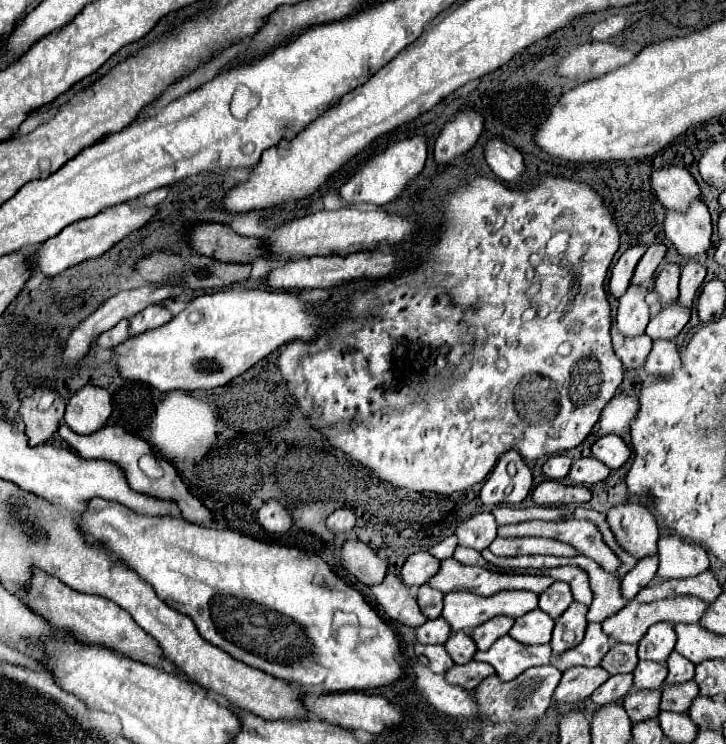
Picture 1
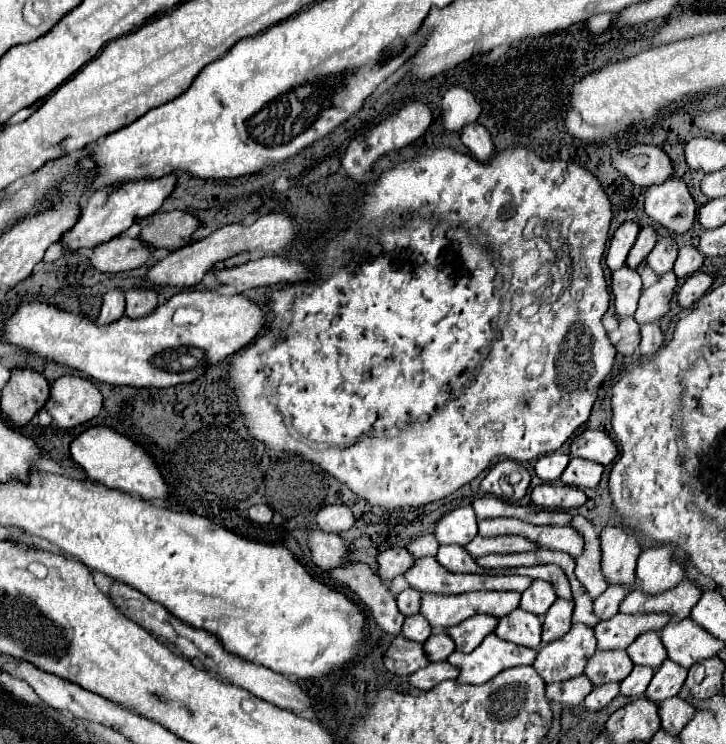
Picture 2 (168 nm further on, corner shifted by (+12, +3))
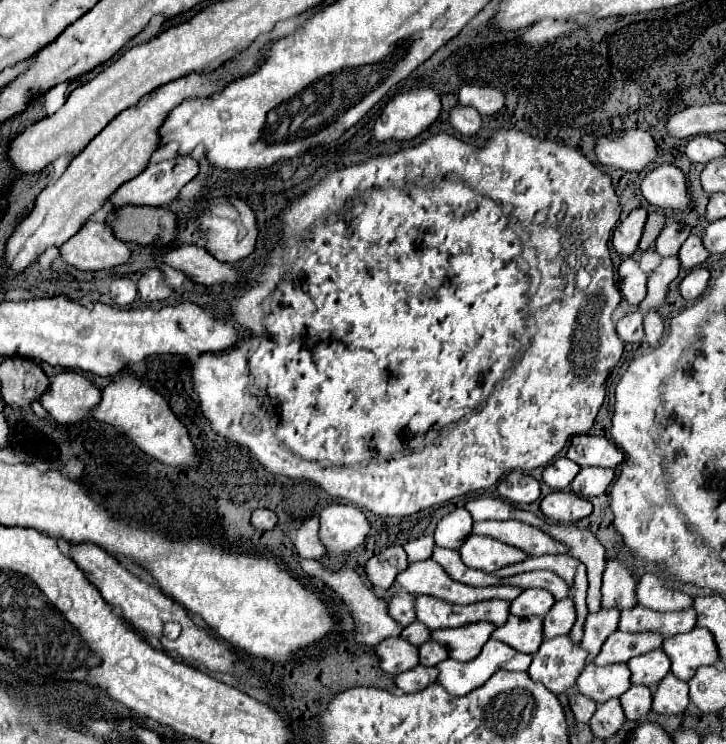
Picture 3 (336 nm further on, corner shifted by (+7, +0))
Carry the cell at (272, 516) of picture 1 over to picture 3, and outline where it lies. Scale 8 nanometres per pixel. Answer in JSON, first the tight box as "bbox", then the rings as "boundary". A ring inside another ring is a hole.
{"bbox":[251,510,277,530],"boundary":[[[253,510],[251,514],[251,526],[257,530],[273,530],[277,524],[277,516],[271,510]]]}

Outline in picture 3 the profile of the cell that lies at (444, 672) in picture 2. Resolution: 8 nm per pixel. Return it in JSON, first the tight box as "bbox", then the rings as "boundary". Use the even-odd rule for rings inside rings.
{"bbox":[393,666,437,692],"boundary":[[[415,666],[415,670],[407,670],[403,674],[397,674],[393,678],[397,688],[403,692],[419,692],[431,684],[437,682],[437,668],[427,668],[427,666]]]}

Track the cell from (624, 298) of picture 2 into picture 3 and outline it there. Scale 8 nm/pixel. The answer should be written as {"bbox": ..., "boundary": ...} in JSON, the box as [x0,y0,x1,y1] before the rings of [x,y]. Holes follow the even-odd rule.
{"bbox":[619,258,647,306],"boundary":[[[625,258],[619,266],[619,286],[629,304],[637,306],[643,302],[647,294],[647,274],[639,268],[639,262],[633,258]]]}

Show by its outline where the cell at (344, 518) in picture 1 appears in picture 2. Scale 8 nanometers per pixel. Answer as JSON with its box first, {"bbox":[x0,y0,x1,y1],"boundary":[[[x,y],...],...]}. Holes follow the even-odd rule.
{"bbox":[316,505,354,533],"boundary":[[[328,505],[318,511],[316,523],[328,533],[340,533],[354,525],[354,517],[346,505]]]}

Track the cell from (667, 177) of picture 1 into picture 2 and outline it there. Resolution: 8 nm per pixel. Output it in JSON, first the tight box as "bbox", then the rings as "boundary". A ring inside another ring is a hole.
{"bbox":[612,145,674,187],"boundary":[[[636,145],[628,151],[612,155],[612,165],[624,173],[638,187],[652,187],[666,183],[668,177],[674,177],[674,167],[670,157],[654,145]]]}

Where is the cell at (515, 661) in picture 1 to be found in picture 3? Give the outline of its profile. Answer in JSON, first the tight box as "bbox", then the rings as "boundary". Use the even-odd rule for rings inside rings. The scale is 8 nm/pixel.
{"bbox":[437,640,531,696],"boundary":[[[487,640],[481,654],[475,658],[475,660],[469,660],[469,662],[457,662],[453,658],[447,658],[445,662],[437,664],[437,670],[439,670],[439,676],[437,676],[437,682],[451,694],[451,696],[465,696],[469,694],[471,690],[479,688],[481,684],[485,684],[497,670],[527,670],[529,664],[531,664],[531,654],[523,654],[499,640]]]}

